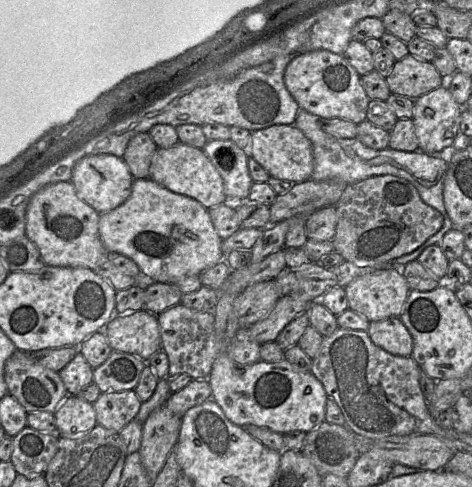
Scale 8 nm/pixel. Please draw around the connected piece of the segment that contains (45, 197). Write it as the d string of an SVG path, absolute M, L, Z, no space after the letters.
M58 182L37 192L27 209L27 238L39 249L47 266L97 270L108 261L99 233L100 214L81 200L70 182Z

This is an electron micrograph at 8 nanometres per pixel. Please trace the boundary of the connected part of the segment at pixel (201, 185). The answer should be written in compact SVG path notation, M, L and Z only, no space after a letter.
M180 141L169 148L158 148L149 168L149 177L166 189L197 200L210 209L228 200L223 180L202 149Z

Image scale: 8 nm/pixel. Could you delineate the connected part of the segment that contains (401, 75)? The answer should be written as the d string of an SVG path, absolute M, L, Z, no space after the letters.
M410 53L396 60L385 78L393 94L403 95L412 100L446 84L446 80L432 64Z

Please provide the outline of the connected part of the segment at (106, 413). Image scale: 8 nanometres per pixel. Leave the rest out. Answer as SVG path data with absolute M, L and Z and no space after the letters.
M134 390L101 393L93 403L98 425L121 431L134 420L142 402Z

